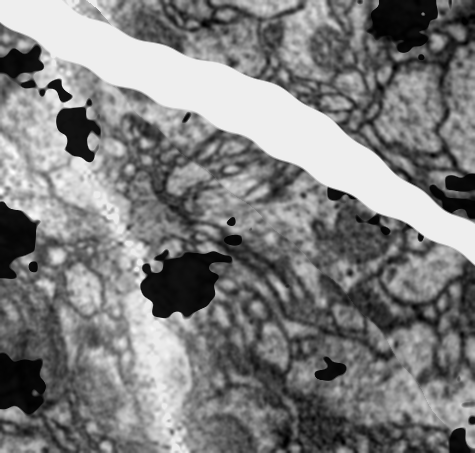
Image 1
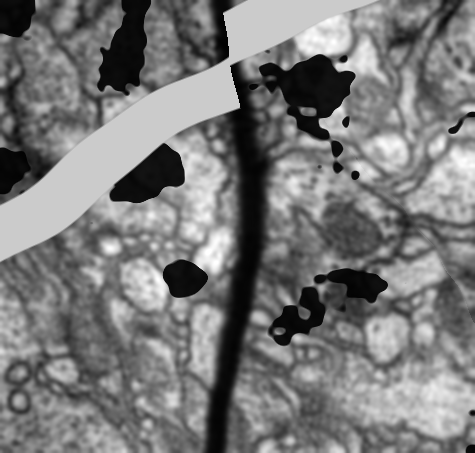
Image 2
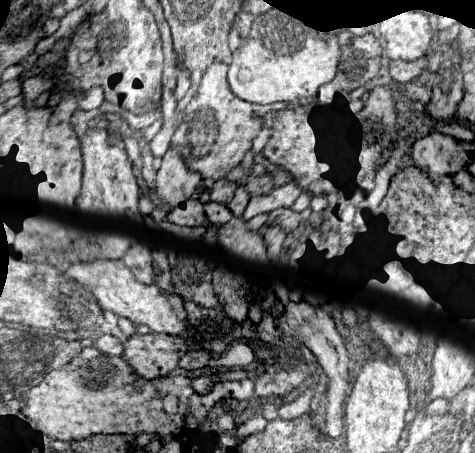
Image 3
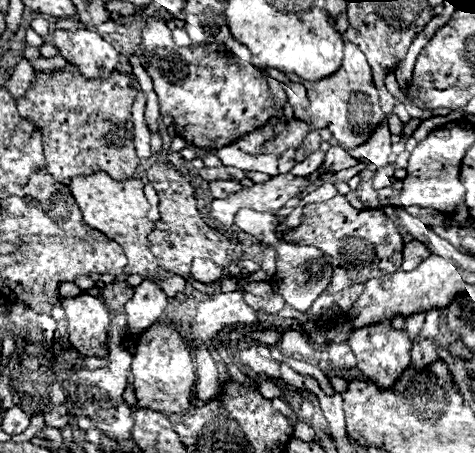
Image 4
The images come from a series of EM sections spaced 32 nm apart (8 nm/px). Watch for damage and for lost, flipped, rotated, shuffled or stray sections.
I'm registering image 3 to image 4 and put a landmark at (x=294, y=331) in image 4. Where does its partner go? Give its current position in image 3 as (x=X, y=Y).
(x=239, y=342)

